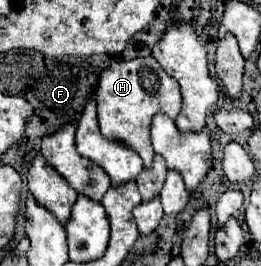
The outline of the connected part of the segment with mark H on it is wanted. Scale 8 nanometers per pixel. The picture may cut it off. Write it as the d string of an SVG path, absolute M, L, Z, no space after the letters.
M137 57L131 61L113 61L107 71L103 71L99 79L99 87L95 93L99 127L105 139L123 143L139 153L143 165L149 167L153 163L153 147L151 147L151 121L157 113L165 113L171 119L177 119L181 113L181 91L179 83L171 79L163 67L153 57Z

